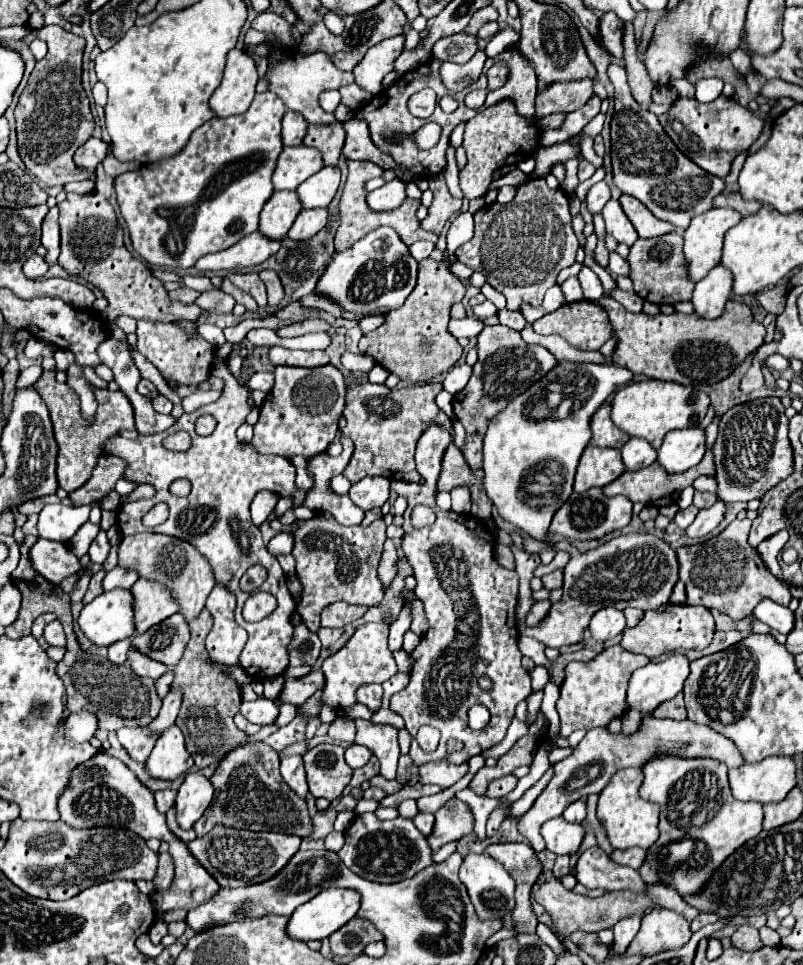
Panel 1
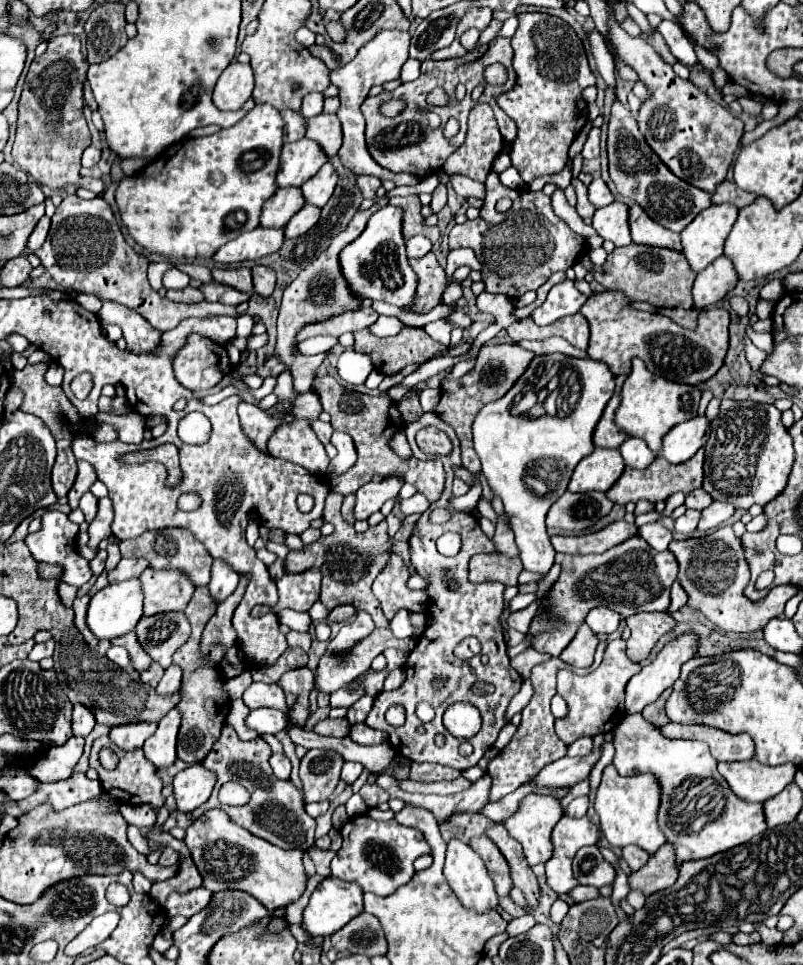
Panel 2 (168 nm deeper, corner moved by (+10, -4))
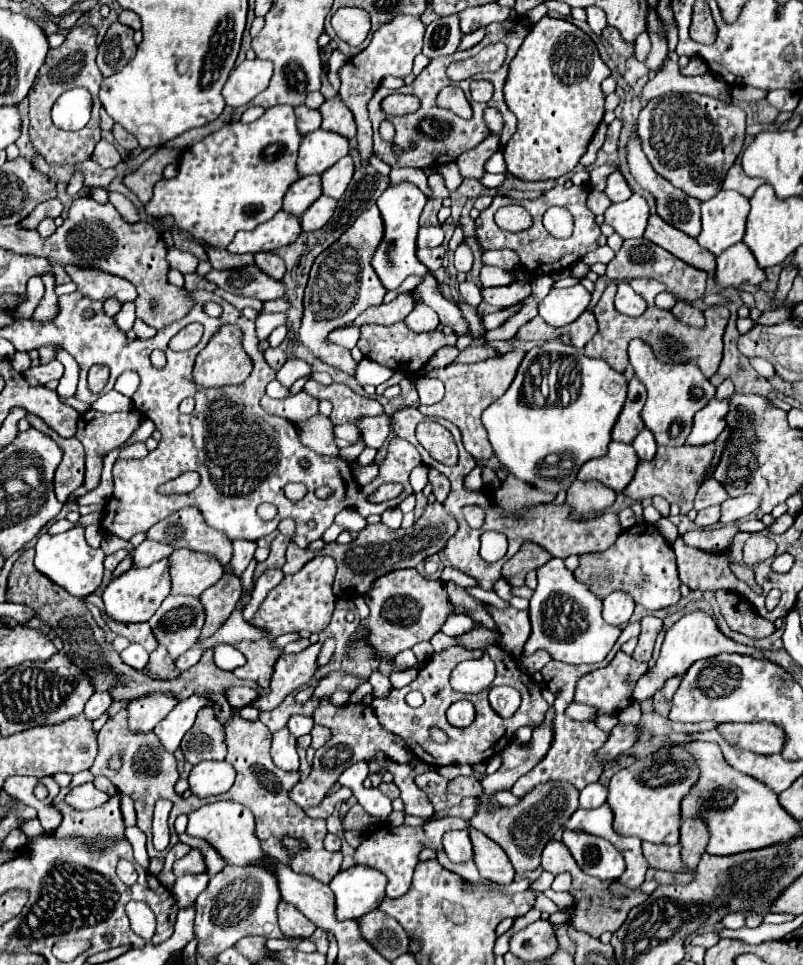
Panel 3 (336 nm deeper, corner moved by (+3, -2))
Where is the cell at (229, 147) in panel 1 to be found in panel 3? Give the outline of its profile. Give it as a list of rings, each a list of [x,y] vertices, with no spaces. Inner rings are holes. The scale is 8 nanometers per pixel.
[[[277,105],[265,109],[265,113],[245,125],[245,123],[227,123],[223,129],[211,133],[203,141],[181,151],[177,175],[173,179],[161,179],[155,183],[153,199],[143,205],[143,213],[147,217],[155,217],[161,221],[163,217],[173,217],[173,225],[187,233],[191,239],[199,241],[203,247],[225,249],[237,231],[251,231],[263,221],[269,221],[279,209],[285,191],[291,183],[299,179],[295,161],[299,149],[301,135],[295,127],[295,113],[291,105]]]

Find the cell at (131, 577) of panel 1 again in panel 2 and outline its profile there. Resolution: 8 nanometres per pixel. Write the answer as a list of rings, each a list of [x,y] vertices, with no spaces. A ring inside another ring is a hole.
[[[122,559],[118,563],[118,567],[108,573],[108,581],[116,583],[116,581],[126,581],[126,579],[138,577],[146,567],[148,567],[146,559]]]

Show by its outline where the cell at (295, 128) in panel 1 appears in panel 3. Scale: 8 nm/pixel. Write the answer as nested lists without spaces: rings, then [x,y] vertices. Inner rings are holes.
[[[307,105],[295,107],[295,115],[297,115],[297,129],[301,135],[307,135],[311,131],[315,131],[321,125],[321,115],[319,111],[309,109]]]

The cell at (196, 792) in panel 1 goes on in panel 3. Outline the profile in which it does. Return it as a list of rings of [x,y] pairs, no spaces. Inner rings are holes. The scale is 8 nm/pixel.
[[[201,761],[189,773],[189,791],[201,799],[225,793],[235,781],[235,769],[225,761]]]

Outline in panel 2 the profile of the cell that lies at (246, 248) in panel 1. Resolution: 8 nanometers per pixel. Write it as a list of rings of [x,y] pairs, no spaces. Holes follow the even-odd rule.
[[[256,227],[246,235],[240,235],[238,239],[232,239],[226,245],[222,245],[220,251],[214,255],[214,261],[222,265],[238,261],[256,261],[260,257],[278,251],[282,243],[284,243],[284,229]]]

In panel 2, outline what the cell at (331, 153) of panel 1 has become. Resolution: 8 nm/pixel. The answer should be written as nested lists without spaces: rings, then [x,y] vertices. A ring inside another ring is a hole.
[[[320,113],[312,119],[308,119],[306,137],[318,141],[328,157],[336,155],[342,145],[342,127],[340,127],[338,117],[328,115],[328,113]]]

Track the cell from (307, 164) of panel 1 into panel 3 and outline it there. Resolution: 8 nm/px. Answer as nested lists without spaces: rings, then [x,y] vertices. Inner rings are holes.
[[[317,129],[305,135],[297,159],[299,177],[323,173],[325,169],[335,165],[341,157],[345,157],[347,151],[349,151],[349,141],[337,133]]]

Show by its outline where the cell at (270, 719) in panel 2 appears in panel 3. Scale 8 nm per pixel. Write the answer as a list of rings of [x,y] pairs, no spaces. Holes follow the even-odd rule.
[[[291,715],[289,721],[287,721],[287,729],[295,735],[295,737],[301,737],[305,733],[309,733],[313,727],[313,719],[311,717],[305,717],[305,715]]]

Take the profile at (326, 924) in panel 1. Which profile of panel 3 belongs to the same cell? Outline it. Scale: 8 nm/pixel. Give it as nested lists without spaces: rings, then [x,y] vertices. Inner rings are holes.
[[[363,865],[339,871],[331,883],[335,893],[335,917],[339,921],[359,919],[377,909],[385,897],[385,875]]]

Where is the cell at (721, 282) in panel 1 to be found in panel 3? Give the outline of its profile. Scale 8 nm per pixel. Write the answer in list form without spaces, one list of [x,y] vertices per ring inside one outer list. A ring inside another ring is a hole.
[[[737,243],[729,247],[725,253],[721,253],[721,257],[717,257],[717,269],[713,281],[719,287],[761,285],[767,281],[767,275],[763,269],[757,267],[749,249],[745,249],[743,243]]]

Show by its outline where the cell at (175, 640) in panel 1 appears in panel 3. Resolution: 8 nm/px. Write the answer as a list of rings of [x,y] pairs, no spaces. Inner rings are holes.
[[[167,597],[157,613],[149,619],[155,639],[163,645],[173,661],[191,649],[205,621],[205,611],[195,597]]]

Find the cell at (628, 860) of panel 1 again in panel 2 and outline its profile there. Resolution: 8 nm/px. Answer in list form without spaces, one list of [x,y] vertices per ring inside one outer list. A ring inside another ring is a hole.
[[[628,845],[628,847],[622,849],[622,859],[624,859],[634,871],[638,871],[638,869],[644,867],[644,863],[650,859],[650,853],[642,851],[642,849],[636,847],[636,845]]]

